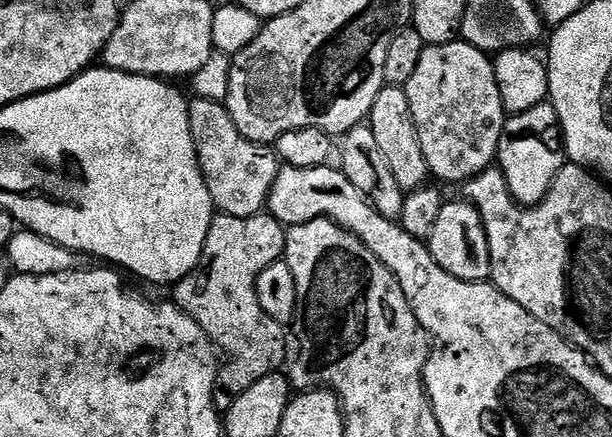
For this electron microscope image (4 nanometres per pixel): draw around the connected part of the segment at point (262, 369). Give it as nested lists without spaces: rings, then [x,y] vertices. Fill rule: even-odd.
[[[220,212],[214,213],[213,223],[211,228],[207,232],[207,244],[203,244],[203,256],[199,260],[199,264],[193,271],[182,280],[182,282],[176,283],[172,287],[171,295],[172,301],[178,306],[185,314],[190,314],[195,320],[195,324],[199,324],[199,328],[203,328],[203,332],[211,339],[214,347],[223,355],[229,363],[224,363],[223,369],[219,374],[219,386],[222,391],[226,390],[229,394],[224,392],[216,395],[218,407],[222,411],[229,410],[233,403],[234,396],[247,392],[247,388],[251,388],[251,384],[259,384],[259,380],[263,380],[263,376],[268,374],[276,374],[282,369],[281,365],[285,362],[285,334],[287,338],[286,327],[281,326],[275,320],[271,320],[271,316],[267,316],[267,312],[263,312],[263,307],[259,304],[259,296],[255,292],[255,284],[259,280],[259,272],[263,272],[263,268],[267,268],[267,264],[275,264],[282,261],[285,252],[285,231],[286,227],[282,226],[281,221],[273,217],[268,212],[262,212],[255,216],[247,216],[246,218],[240,218],[239,216],[231,216],[230,214],[222,214]]]

